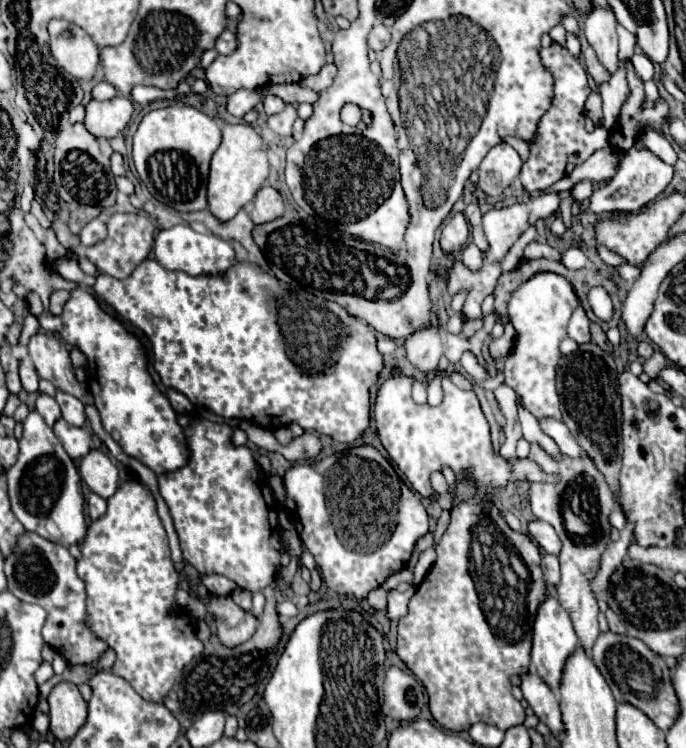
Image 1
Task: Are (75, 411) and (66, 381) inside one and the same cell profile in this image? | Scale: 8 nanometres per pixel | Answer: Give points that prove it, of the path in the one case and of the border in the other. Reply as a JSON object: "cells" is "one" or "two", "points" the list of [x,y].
{"cells":"two","points":[[58,391],[67,392],[67,394],[72,394],[73,396],[75,396],[75,398],[81,400],[81,402],[83,402],[83,404],[85,405]]}

